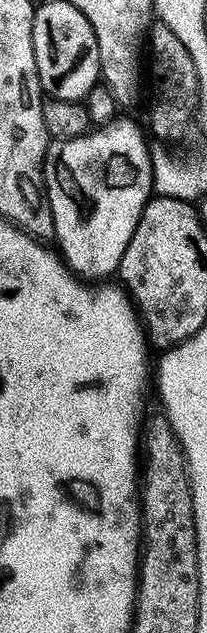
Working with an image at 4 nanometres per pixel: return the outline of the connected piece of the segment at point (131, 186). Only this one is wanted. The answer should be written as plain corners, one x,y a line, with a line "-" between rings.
119,117
116,121
111,121
108,125
92,128
83,133
80,137
68,137
52,144
47,151
47,157
43,160
43,187
47,194
47,202
53,211
53,223
55,224
55,241
57,242
58,252
61,254
67,266
71,268
72,273
80,279
86,279
88,282
95,283
100,279
107,277
118,270
121,263
121,255
125,255
125,247
129,247
129,239
133,239
133,231
141,219
141,211
147,205
153,196
152,185
157,180
155,169
151,166
151,149
147,146
148,134
135,121
130,121
127,117

